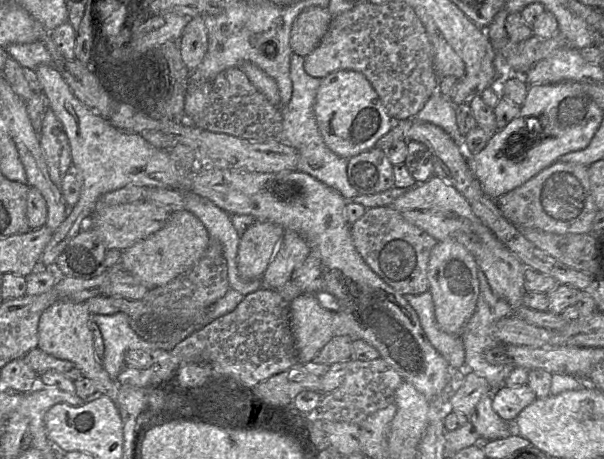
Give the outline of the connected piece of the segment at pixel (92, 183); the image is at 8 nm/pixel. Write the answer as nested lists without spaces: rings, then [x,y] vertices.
[[[39,65],[36,74],[42,85],[48,107],[61,122],[69,140],[72,165],[82,176],[82,188],[77,203],[68,209],[66,219],[54,231],[46,245],[39,266],[54,267],[58,256],[83,228],[87,226],[91,214],[95,211],[98,199],[111,191],[126,186],[157,187],[189,191],[209,199],[228,215],[250,215],[257,221],[266,221],[294,231],[301,235],[310,246],[313,255],[318,256],[323,275],[323,287],[320,292],[333,295],[338,303],[337,311],[323,308],[315,294],[303,293],[289,303],[290,324],[297,351],[297,363],[311,362],[320,350],[335,337],[349,337],[363,340],[377,349],[382,360],[392,367],[403,381],[411,383],[427,399],[434,400],[444,391],[450,379],[450,366],[444,357],[432,346],[425,335],[414,309],[399,294],[384,282],[366,264],[355,248],[350,225],[345,221],[344,207],[347,201],[342,195],[316,178],[300,171],[278,173],[252,173],[243,170],[183,170],[171,159],[169,151],[157,148],[140,134],[126,132],[114,127],[108,120],[86,107],[71,91],[70,87],[52,65]]]

